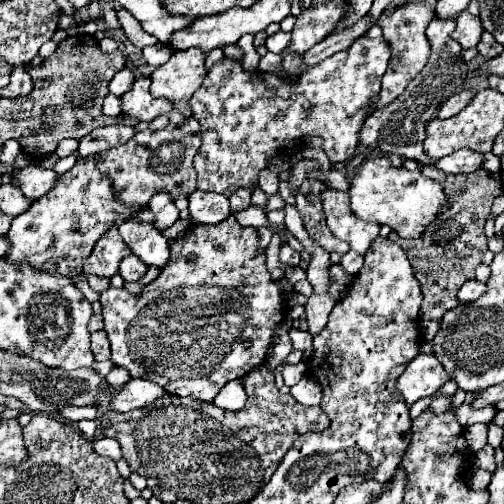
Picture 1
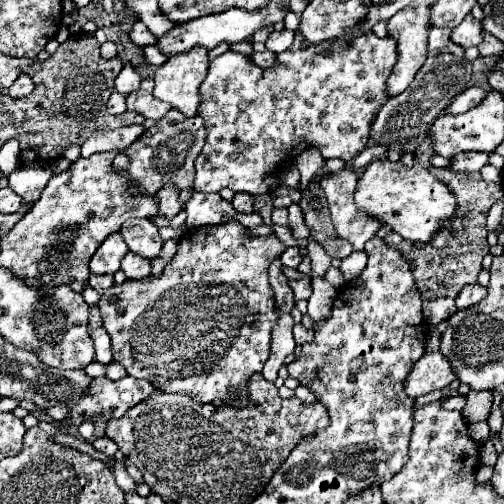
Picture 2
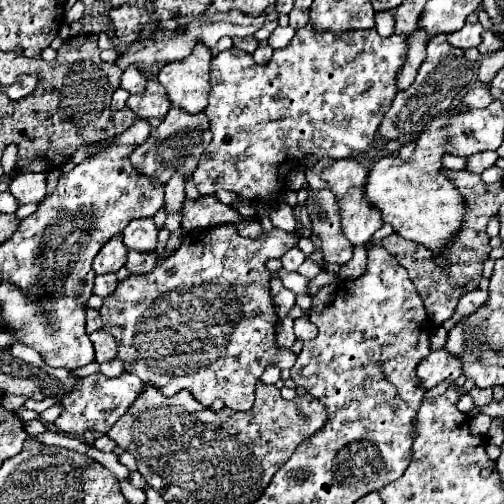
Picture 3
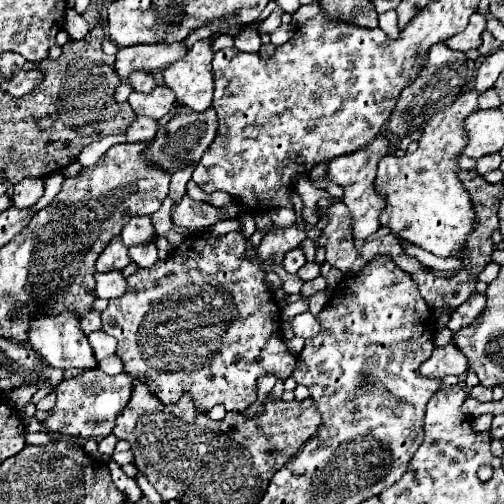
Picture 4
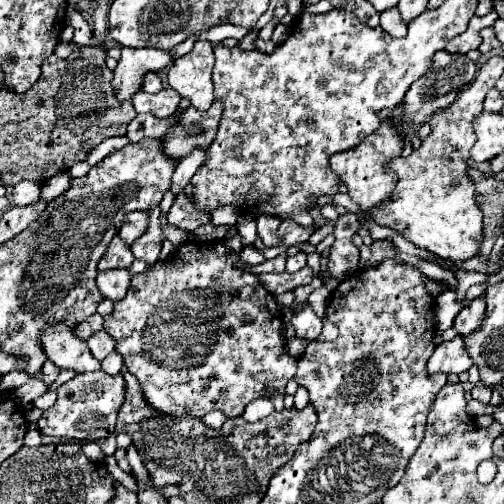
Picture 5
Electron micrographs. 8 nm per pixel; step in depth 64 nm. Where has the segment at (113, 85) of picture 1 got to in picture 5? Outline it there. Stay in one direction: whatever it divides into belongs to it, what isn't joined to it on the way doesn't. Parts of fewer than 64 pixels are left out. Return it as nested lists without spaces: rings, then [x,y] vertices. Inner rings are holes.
[[[148,72],[148,74],[144,76],[142,90],[144,90],[144,92],[150,92],[150,94],[160,92],[160,90],[162,90],[162,80],[160,80],[160,76],[158,76],[156,72]]]

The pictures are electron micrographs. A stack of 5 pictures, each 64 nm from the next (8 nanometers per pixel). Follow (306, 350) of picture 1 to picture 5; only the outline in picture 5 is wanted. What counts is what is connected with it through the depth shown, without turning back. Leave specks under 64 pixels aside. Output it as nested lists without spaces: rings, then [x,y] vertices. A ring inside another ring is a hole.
[[[306,304],[302,310],[294,312],[290,322],[298,332],[296,336],[304,338],[304,340],[316,340],[318,334],[322,332],[322,320],[316,316],[316,312],[310,308],[310,304]]]

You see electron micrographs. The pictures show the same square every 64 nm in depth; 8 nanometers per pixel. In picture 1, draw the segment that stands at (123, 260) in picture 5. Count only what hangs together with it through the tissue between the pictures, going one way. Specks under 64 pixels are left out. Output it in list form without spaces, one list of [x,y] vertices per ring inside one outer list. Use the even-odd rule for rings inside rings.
[[[110,228],[94,246],[92,254],[84,262],[84,274],[96,274],[112,278],[118,272],[118,264],[122,258],[132,254],[132,250],[124,244],[118,234],[118,228]]]

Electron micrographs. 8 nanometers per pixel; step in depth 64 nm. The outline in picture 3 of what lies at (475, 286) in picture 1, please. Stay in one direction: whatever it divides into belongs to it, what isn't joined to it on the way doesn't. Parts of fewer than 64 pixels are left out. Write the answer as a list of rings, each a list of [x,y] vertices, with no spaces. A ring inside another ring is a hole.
[[[478,288],[478,290],[472,290],[472,292],[466,292],[466,294],[460,298],[460,302],[458,302],[452,318],[443,322],[443,328],[446,328],[447,331],[450,330],[450,328],[454,328],[464,316],[470,316],[472,312],[476,312],[476,310],[484,304],[486,298],[488,298],[488,292],[486,292],[486,290],[480,290],[480,288]]]

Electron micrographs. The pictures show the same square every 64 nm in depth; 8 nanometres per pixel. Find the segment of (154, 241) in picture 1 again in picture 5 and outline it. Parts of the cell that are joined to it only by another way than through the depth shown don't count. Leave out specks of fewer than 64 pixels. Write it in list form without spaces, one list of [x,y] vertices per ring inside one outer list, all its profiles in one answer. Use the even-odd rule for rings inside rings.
[[[128,212],[124,216],[124,222],[122,222],[118,236],[126,244],[132,244],[138,236],[144,234],[144,228],[148,228],[148,214],[146,212]]]

